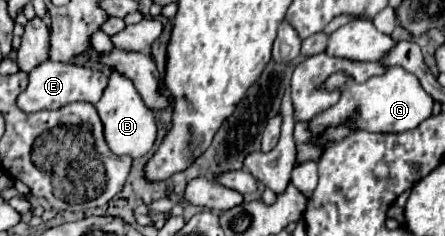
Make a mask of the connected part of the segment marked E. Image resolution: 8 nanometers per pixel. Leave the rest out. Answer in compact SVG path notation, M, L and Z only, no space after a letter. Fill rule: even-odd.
M45 61L29 73L29 85L17 97L17 107L25 113L35 113L35 111L43 111L43 109L49 109L49 111L61 109L61 107L75 103L75 101L85 101L85 103L95 105L101 99L107 81L109 81L107 73L97 71L93 67L87 67L87 65L73 65L73 63L63 63L63 61Z

